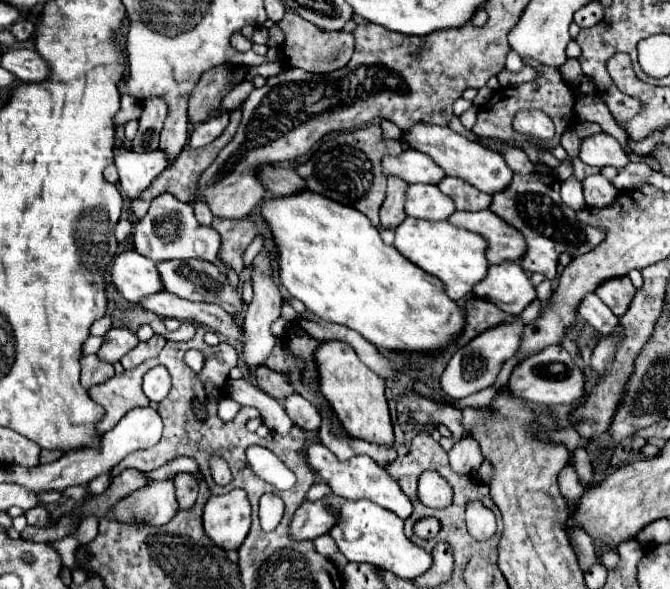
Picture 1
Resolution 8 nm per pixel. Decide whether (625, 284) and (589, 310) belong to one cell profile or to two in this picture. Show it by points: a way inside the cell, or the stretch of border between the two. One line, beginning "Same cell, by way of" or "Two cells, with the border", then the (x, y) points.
Two cells, with the border (595, 293), (611, 309), (611, 312), (613, 312), (613, 314), (615, 314), (615, 316), (618, 316), (620, 319)

